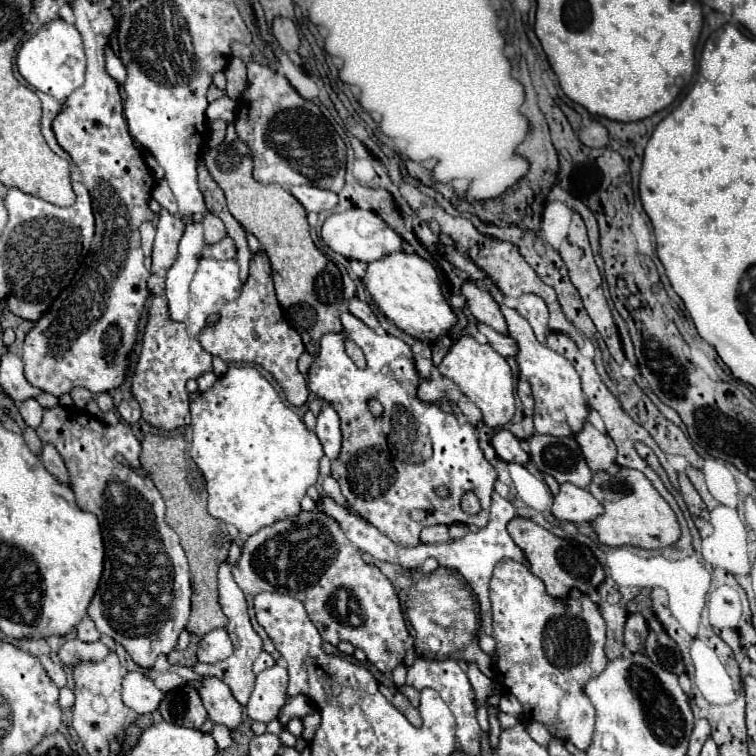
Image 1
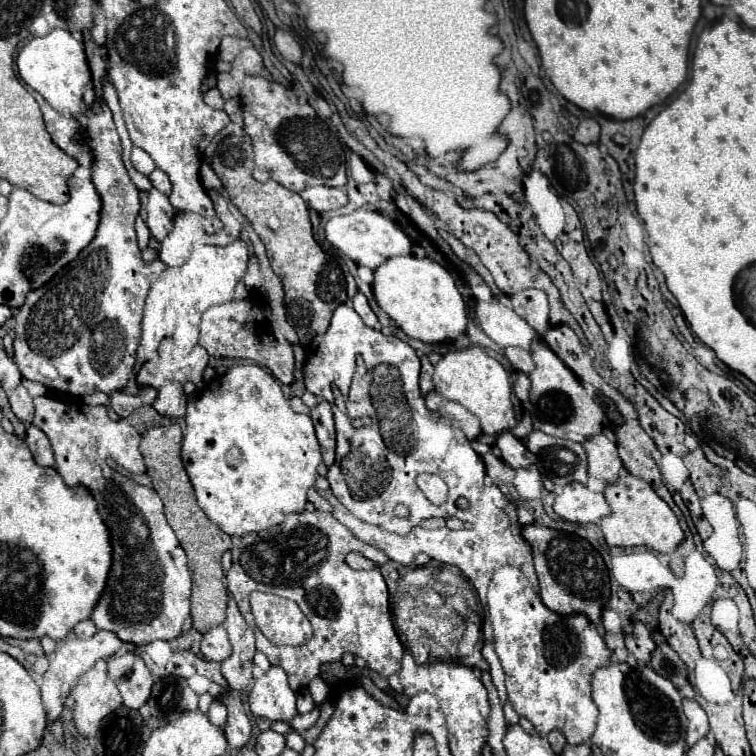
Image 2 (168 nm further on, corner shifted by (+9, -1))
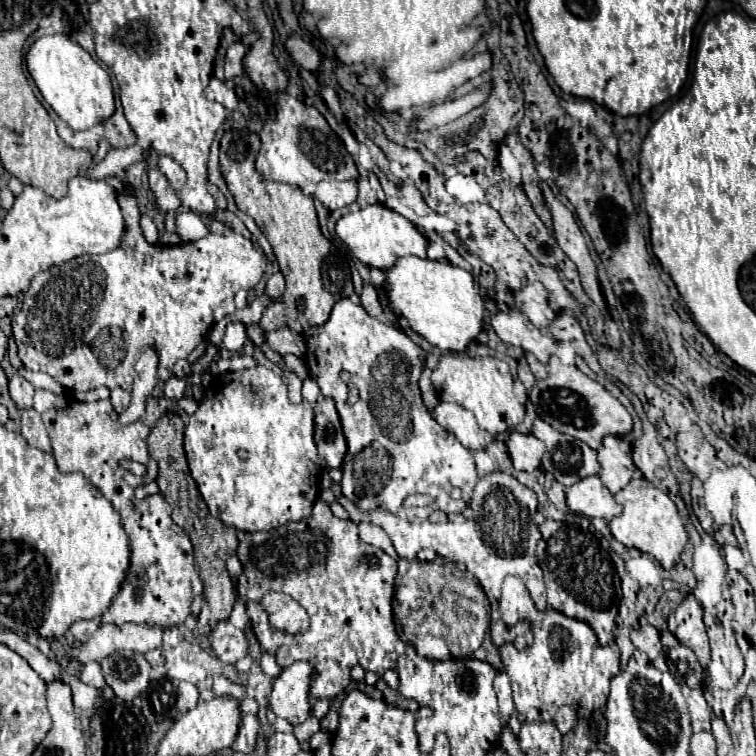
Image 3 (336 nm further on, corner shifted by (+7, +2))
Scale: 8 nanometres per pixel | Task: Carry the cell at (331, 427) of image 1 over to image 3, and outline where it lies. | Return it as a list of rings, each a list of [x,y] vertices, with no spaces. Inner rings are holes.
[[[319,397],[315,403],[315,445],[329,467],[341,467],[347,443],[333,399]]]

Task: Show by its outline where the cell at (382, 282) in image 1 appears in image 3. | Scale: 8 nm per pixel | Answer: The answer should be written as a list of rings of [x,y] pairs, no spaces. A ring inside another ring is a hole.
[[[401,257],[391,269],[385,269],[385,281],[387,281],[387,303],[391,311],[403,315],[415,333],[419,333],[423,339],[427,339],[431,345],[439,349],[463,351],[483,328],[485,300],[480,295],[475,277],[461,267],[421,257]]]

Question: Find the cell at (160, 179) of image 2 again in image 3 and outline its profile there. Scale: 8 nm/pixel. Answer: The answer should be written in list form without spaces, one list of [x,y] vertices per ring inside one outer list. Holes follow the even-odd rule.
[[[161,155],[161,157],[159,157],[159,163],[157,163],[157,169],[169,179],[169,183],[171,183],[171,187],[173,187],[175,191],[179,191],[179,189],[185,185],[185,181],[187,181],[185,171],[183,171],[183,169],[179,167],[179,163],[175,163],[171,157]]]

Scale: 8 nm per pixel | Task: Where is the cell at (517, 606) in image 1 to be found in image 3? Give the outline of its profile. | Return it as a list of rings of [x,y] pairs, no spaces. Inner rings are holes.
[[[517,575],[505,577],[501,585],[499,613],[507,627],[525,621],[533,631],[533,645],[523,651],[517,651],[511,643],[499,647],[505,673],[511,679],[515,709],[525,721],[553,721],[563,705],[579,709],[583,717],[589,717],[595,709],[605,709],[609,679],[615,675],[615,663],[619,661],[611,645],[599,645],[595,631],[585,621],[571,619],[553,609],[537,609],[525,583]]]

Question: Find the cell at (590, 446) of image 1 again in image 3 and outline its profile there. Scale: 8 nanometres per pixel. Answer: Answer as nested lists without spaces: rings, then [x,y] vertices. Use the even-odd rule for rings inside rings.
[[[605,437],[597,449],[597,461],[601,465],[599,479],[611,493],[621,491],[631,481],[635,465],[631,461],[631,445],[623,437]]]

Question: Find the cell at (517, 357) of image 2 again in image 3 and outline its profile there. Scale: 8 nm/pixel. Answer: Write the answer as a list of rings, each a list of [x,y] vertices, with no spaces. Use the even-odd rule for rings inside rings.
[[[525,353],[525,359],[527,359],[527,363],[529,363],[529,367],[531,367],[533,375],[535,375],[535,379],[545,379],[545,377],[547,377],[547,369],[545,369],[545,365],[539,363],[531,353]]]

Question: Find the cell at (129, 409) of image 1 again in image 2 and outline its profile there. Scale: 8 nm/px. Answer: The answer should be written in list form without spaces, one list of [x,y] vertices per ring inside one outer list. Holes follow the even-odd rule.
[[[147,390],[141,396],[133,396],[133,394],[125,394],[125,392],[113,392],[111,394],[111,408],[121,416],[127,418],[133,410],[137,410],[143,404],[151,404],[155,398],[155,390]]]

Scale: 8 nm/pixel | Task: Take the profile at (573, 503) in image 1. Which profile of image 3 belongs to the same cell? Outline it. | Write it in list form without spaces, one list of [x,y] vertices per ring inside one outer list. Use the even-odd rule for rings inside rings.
[[[597,475],[585,477],[567,489],[567,507],[573,513],[585,517],[601,517],[605,521],[619,515],[621,507],[615,503],[611,491],[601,483]]]

